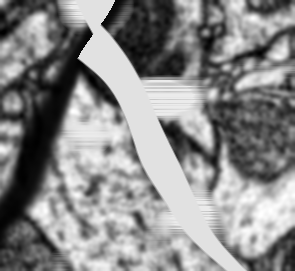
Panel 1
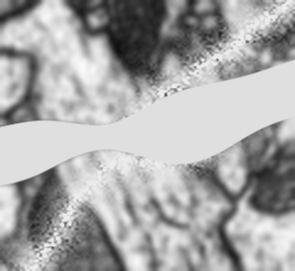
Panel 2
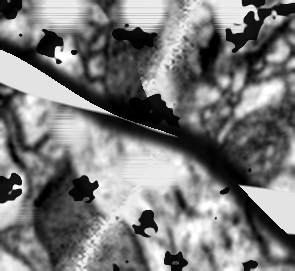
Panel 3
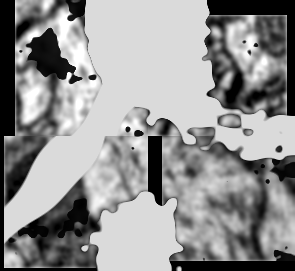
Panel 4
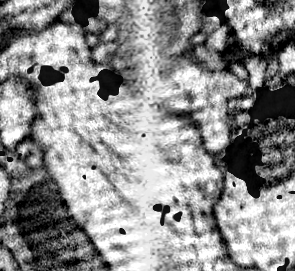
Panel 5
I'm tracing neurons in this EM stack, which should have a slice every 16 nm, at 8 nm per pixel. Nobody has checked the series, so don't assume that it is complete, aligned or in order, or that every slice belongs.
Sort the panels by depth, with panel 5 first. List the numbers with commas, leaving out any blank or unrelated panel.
5, 4, 3, 2, 1

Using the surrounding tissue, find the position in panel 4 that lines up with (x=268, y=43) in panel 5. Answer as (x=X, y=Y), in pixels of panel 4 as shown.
(x=271, y=83)

